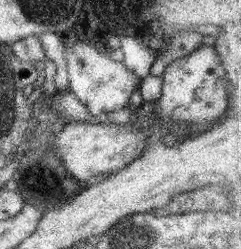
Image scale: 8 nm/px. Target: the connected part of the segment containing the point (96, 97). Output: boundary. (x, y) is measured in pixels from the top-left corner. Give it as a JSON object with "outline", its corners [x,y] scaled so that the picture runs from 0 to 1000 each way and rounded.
{"outline":[[[324,169],[307,185],[274,181],[270,241],[299,378],[357,426],[382,470],[411,474],[432,454],[523,430],[548,378],[581,357],[589,317],[531,281],[531,269],[515,265],[515,249],[473,245],[448,193],[432,209],[415,209],[407,193],[349,177],[349,169]]]}

